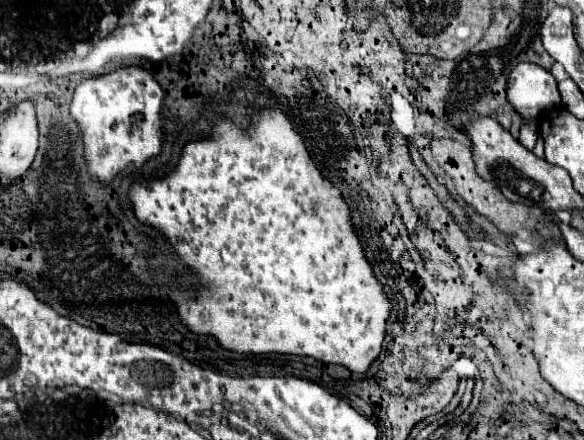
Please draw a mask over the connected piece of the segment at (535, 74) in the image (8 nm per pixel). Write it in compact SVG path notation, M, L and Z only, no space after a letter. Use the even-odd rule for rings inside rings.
M520 63L510 73L508 85L506 85L508 101L514 105L516 113L520 113L528 123L520 129L518 141L532 151L536 145L536 131L534 131L534 119L548 109L554 109L560 105L560 93L556 87L556 79L552 73L542 69L534 63Z

